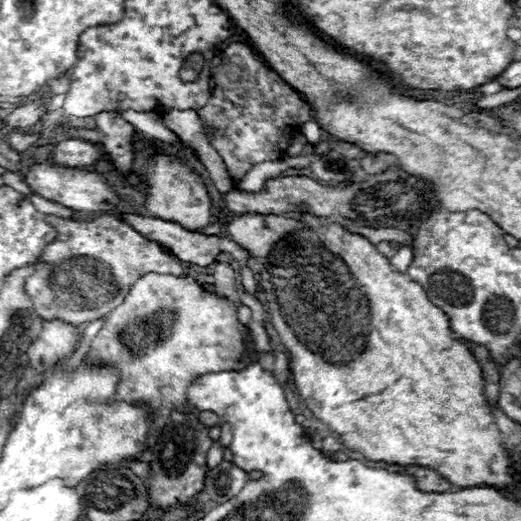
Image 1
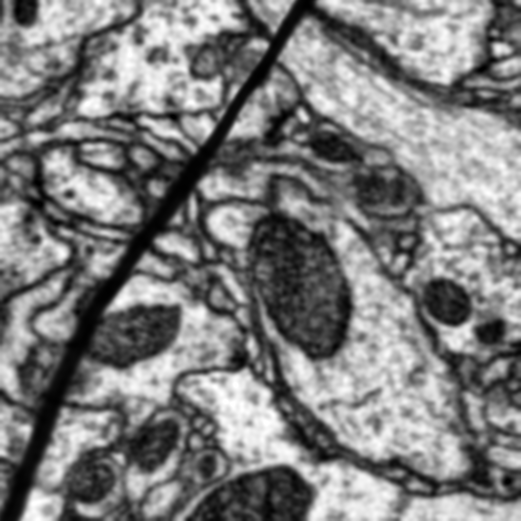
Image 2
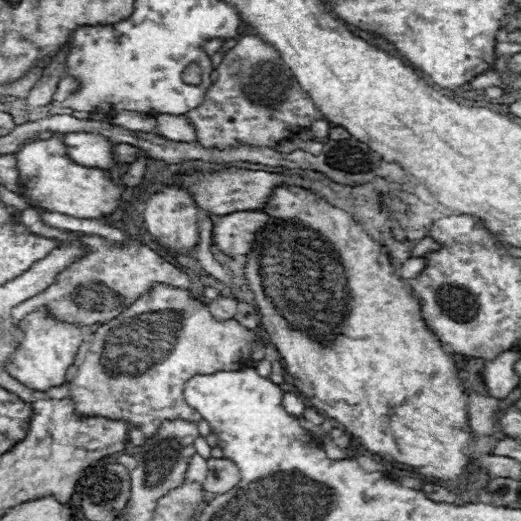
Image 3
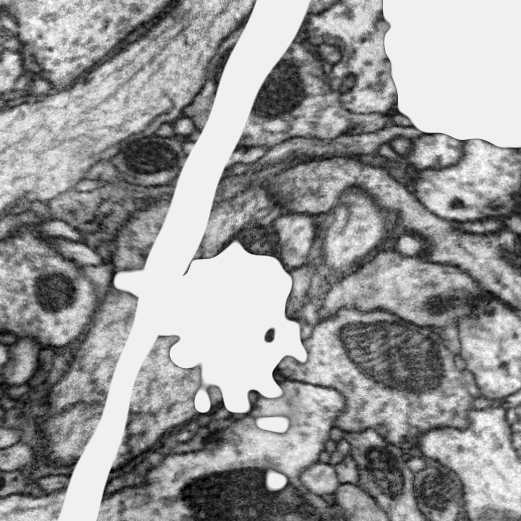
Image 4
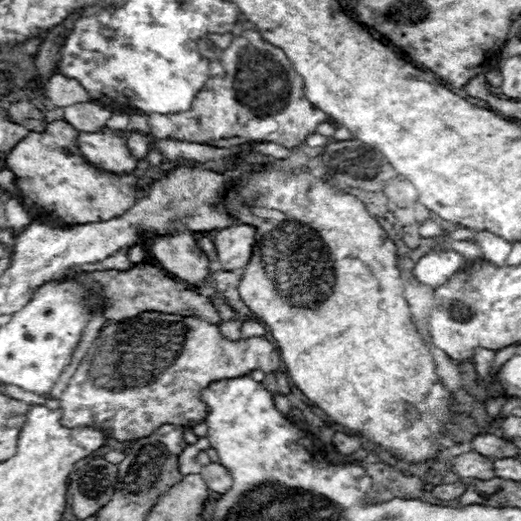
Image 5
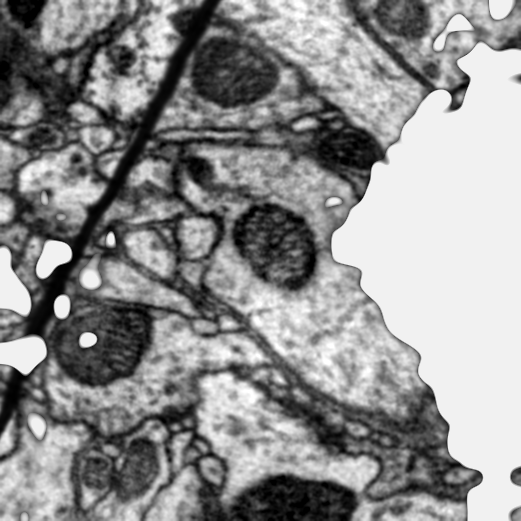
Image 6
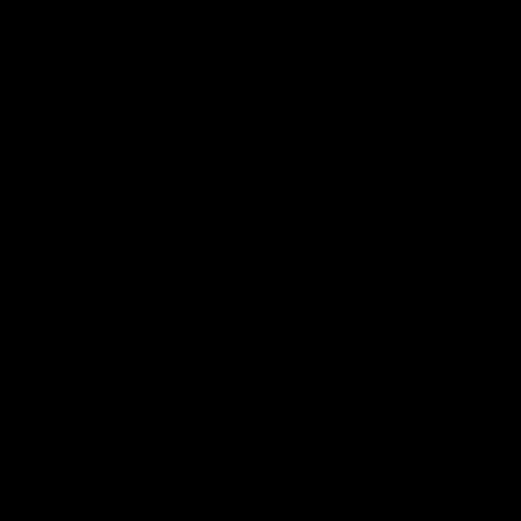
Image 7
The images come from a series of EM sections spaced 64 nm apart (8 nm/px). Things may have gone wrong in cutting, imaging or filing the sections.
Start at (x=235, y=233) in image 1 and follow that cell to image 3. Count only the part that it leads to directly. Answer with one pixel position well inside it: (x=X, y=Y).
(x=234, y=234)

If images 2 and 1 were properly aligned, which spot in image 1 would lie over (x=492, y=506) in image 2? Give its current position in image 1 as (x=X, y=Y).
(x=515, y=503)

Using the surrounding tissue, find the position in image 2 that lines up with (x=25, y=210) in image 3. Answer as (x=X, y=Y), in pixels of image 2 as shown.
(x=40, y=213)

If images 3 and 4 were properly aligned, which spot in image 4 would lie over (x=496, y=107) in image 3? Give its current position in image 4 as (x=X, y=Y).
(x=10, y=102)

